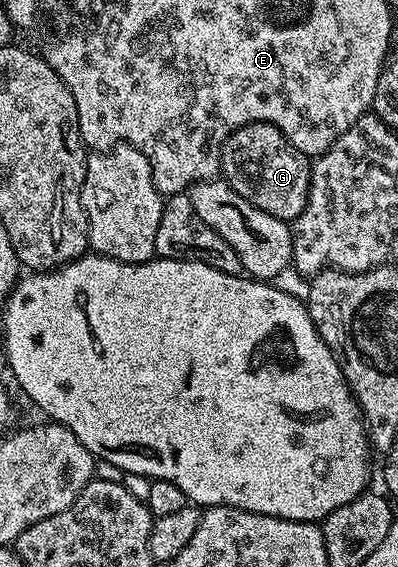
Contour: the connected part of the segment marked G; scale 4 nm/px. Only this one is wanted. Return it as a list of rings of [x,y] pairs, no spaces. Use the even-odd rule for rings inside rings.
[[[249,123],[233,131],[222,146],[221,178],[240,197],[252,205],[272,213],[272,217],[293,221],[304,213],[310,193],[311,160],[286,143],[284,133],[271,123]],[[279,143],[282,147],[277,147]]]

